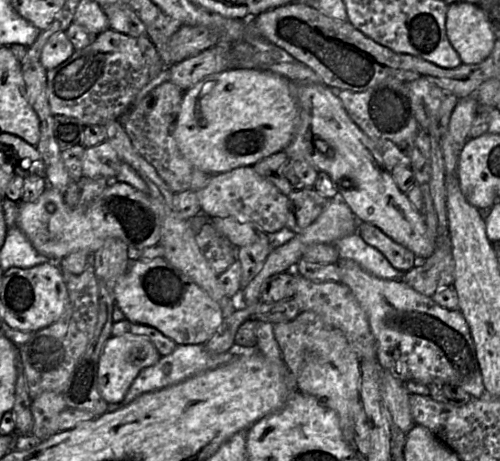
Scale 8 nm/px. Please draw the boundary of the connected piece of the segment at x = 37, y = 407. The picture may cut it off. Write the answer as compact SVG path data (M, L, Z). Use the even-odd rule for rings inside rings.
M45 391L31 401L33 428L30 433L39 442L58 431L58 416L66 406L63 394Z

